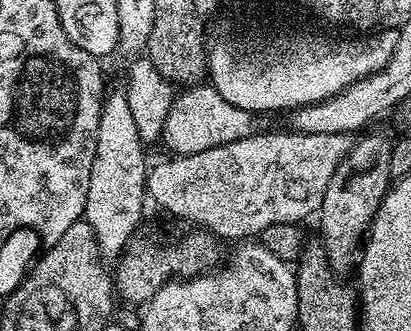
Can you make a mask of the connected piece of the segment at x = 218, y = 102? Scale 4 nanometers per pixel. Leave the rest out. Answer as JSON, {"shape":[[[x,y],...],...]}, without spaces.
{"shape":[[[197,84],[181,91],[173,99],[170,112],[163,122],[161,141],[175,155],[193,155],[252,135],[256,128],[253,118],[251,111],[230,104],[210,84]]]}

